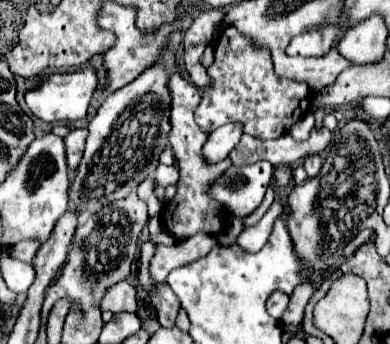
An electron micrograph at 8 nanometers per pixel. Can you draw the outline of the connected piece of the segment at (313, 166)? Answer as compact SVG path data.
M313 154L313 156L305 158L305 170L307 170L309 178L315 178L319 174L321 166L323 166L323 156L321 154Z

